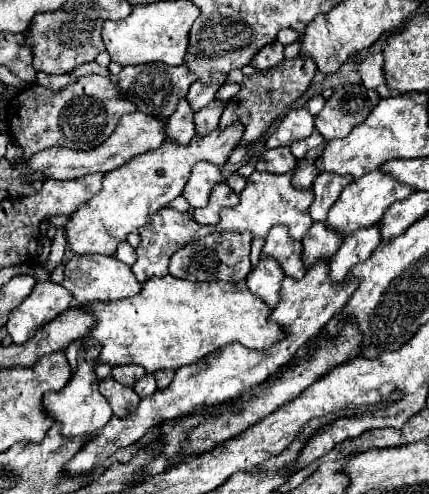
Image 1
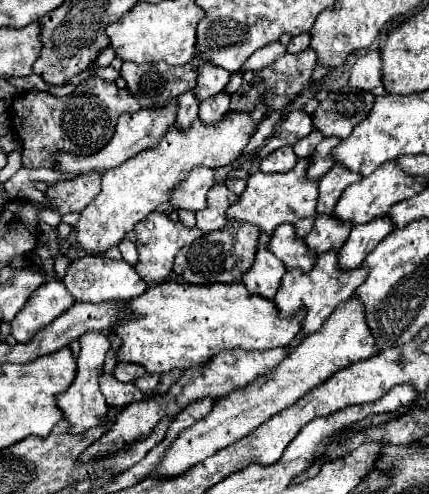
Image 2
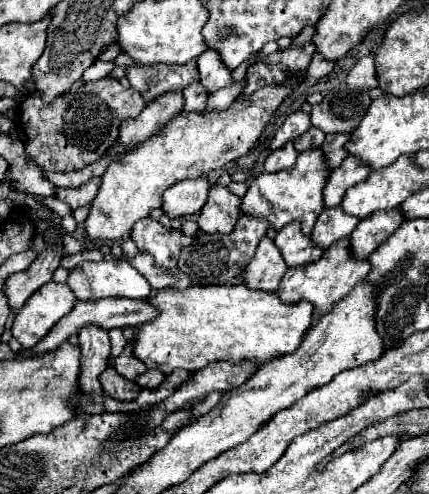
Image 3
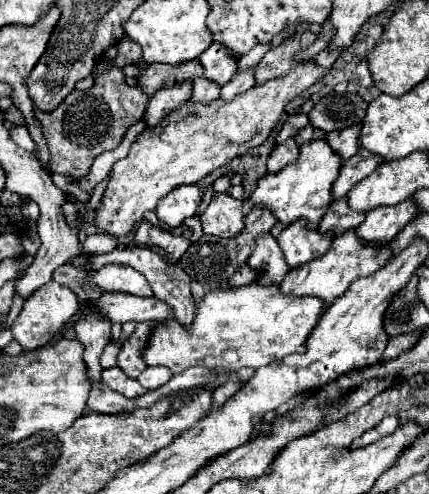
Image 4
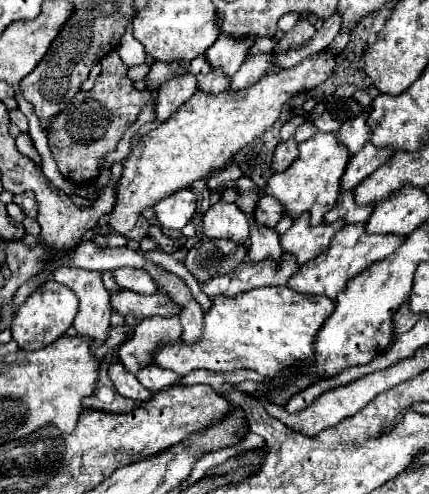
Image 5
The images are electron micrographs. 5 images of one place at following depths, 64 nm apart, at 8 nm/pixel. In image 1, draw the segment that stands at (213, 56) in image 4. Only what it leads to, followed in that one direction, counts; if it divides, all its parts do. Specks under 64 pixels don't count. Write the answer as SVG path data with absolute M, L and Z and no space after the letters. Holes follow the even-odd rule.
M212 76L212 84L204 84L202 80L196 80L192 84L188 96L186 96L188 102L190 102L190 106L198 112L208 102L212 102L214 96L216 96L216 92L218 92L218 88L224 84L224 80L226 80L226 76Z

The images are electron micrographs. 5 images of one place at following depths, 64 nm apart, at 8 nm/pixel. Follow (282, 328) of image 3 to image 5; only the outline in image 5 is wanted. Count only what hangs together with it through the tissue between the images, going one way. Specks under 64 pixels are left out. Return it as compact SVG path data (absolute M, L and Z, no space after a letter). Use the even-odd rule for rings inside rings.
M286 286L254 288L236 298L216 296L212 300L212 310L204 314L202 340L194 344L178 340L162 346L154 354L154 362L180 376L200 368L212 372L254 370L266 380L282 374L296 374L304 362L314 362L314 338L334 308L336 302L326 296L298 294Z

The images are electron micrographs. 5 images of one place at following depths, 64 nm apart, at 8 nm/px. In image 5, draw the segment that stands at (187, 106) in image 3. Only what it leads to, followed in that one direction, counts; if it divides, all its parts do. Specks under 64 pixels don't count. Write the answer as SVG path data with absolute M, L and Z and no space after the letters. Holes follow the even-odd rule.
M212 70L204 76L200 74L196 78L198 78L198 90L210 92L210 94L218 94L224 88L228 88L228 80L230 80L230 76L224 76L224 72L216 72L216 70Z

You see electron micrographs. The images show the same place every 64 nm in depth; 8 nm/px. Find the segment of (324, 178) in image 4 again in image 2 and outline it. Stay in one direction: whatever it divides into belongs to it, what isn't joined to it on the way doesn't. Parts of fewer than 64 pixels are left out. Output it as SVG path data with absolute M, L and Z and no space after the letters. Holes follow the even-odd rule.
M300 158L296 162L296 166L284 174L256 172L254 176L248 178L248 188L238 198L238 202L228 208L228 218L256 224L266 234L272 234L280 224L290 222L296 226L298 238L304 238L312 230L312 224L318 216L318 212L316 212L318 180L306 178L308 166L310 166L310 158Z

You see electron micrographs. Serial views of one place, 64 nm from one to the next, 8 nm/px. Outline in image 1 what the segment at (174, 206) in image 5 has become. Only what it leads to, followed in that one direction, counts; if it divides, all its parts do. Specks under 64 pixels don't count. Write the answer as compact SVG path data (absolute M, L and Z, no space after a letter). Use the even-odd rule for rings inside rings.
M198 162L192 168L190 180L186 182L182 196L188 200L190 208L204 208L204 204L208 204L208 196L212 192L212 188L222 182L222 174L220 168L214 164L206 164L206 162Z

